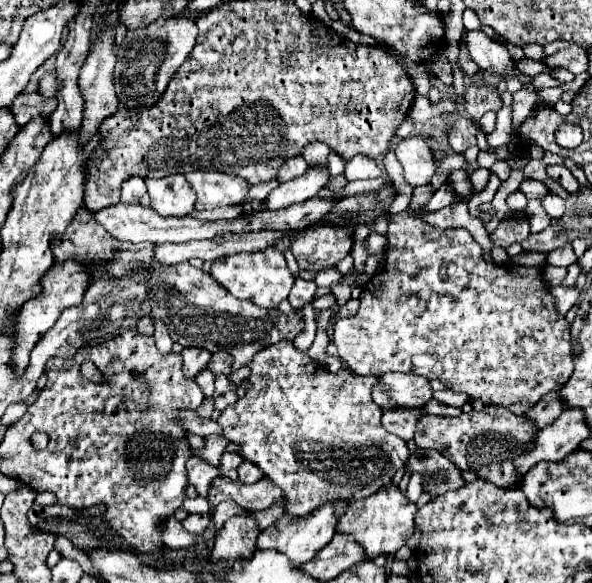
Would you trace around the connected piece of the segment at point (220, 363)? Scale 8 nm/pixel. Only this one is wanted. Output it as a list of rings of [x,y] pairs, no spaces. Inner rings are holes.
[[[226,352],[212,354],[212,360],[210,360],[208,368],[210,368],[214,374],[230,374],[230,372],[232,372],[232,356],[226,354]]]

